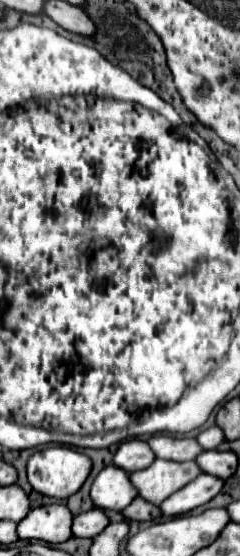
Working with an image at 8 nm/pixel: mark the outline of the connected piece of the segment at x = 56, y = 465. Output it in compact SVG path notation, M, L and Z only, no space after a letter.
M49 446L31 454L27 462L27 478L33 490L53 496L69 498L75 494L91 472L91 460L65 446Z

